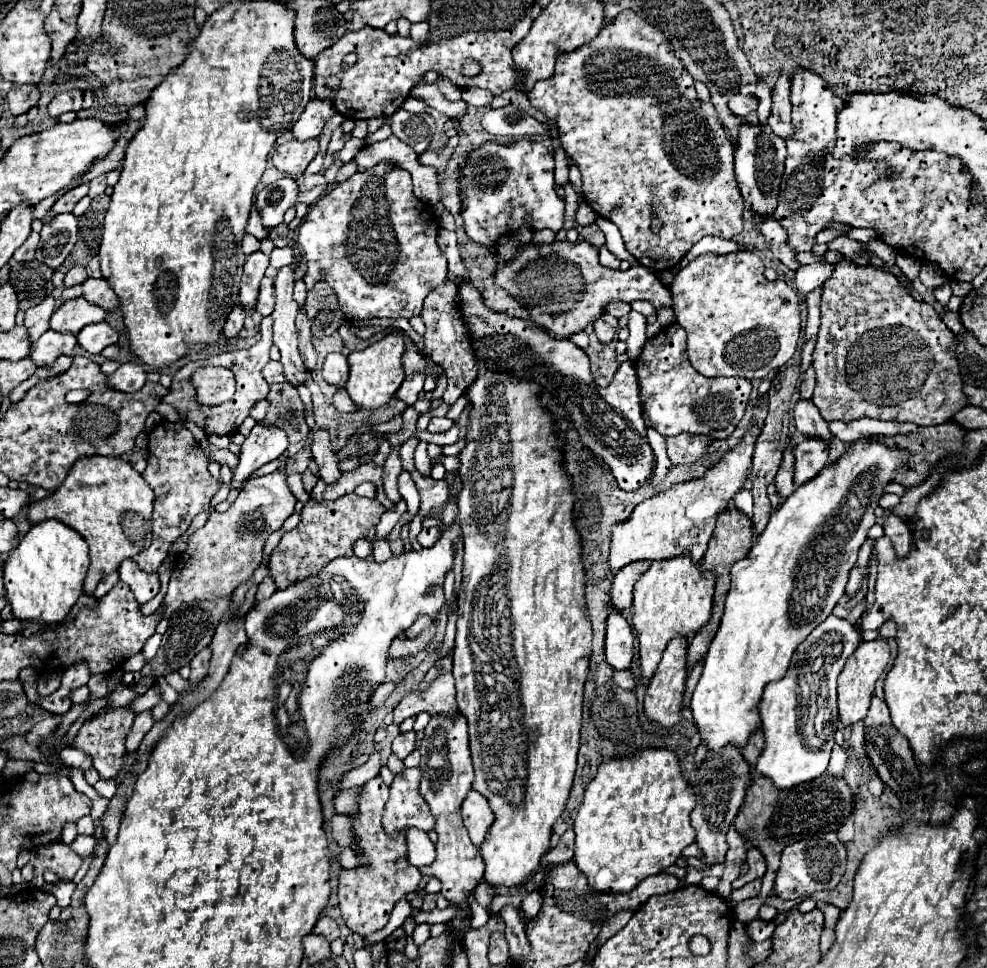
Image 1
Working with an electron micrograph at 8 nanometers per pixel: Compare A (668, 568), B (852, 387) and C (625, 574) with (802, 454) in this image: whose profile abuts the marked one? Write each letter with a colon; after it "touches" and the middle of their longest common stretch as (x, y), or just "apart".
A: apart
B: apart
C: apart

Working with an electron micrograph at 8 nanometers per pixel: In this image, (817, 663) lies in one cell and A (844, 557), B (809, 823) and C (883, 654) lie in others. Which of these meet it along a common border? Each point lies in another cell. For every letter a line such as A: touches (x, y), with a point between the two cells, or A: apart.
A: touches (787, 670)
B: touches (790, 786)
C: touches (847, 658)

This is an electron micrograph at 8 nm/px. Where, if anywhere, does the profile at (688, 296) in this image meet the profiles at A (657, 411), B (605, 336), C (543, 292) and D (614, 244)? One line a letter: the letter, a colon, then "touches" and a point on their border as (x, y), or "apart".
A: touches (695, 368)
B: apart
C: touches (671, 296)
D: apart

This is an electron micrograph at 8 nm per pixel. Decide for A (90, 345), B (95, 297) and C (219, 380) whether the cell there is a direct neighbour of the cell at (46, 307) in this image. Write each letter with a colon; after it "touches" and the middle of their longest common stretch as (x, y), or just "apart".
A: apart
B: apart
C: apart

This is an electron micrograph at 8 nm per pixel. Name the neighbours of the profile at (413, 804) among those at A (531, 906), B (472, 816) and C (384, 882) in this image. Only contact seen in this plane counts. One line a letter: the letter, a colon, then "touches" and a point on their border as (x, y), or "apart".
A: apart
B: apart
C: touches (381, 819)

